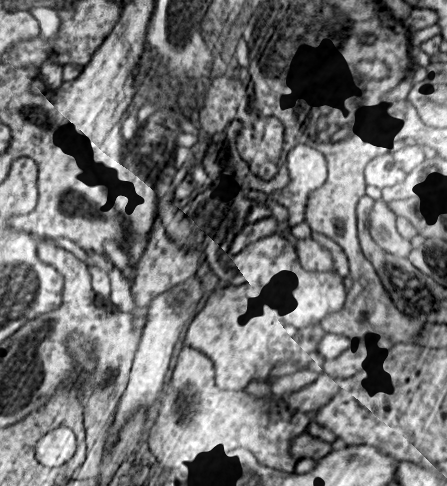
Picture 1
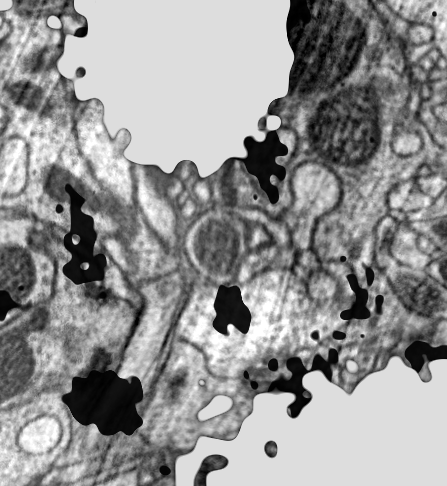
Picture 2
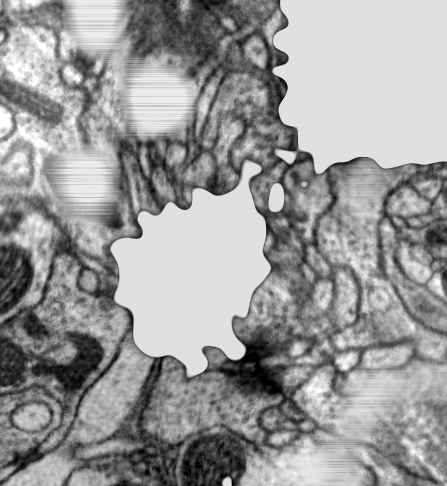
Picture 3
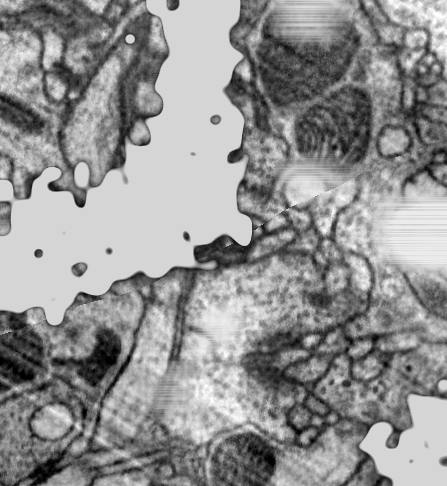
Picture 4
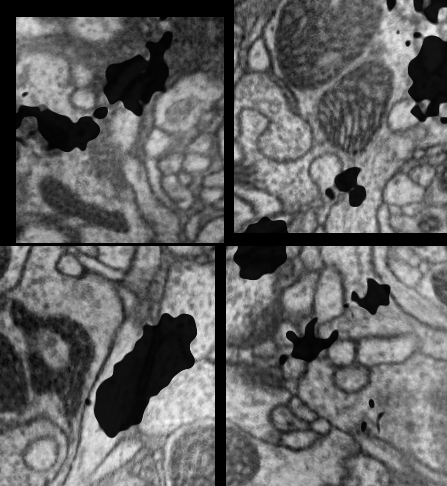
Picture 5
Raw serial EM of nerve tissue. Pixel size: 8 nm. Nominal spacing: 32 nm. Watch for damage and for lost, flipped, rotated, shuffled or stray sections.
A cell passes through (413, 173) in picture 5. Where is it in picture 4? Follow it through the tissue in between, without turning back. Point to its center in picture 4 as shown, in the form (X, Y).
(446, 174)

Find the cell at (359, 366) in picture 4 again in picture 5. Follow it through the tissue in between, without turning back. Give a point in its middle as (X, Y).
(348, 380)

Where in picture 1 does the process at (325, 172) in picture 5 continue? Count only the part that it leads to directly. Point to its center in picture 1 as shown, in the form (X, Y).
(307, 169)

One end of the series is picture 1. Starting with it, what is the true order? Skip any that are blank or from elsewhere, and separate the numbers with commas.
1, 2, 4, 3, 5

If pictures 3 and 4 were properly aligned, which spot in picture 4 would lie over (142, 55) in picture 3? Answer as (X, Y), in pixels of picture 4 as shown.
(129, 77)

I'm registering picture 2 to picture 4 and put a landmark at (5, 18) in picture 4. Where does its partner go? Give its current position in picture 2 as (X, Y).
(24, 7)

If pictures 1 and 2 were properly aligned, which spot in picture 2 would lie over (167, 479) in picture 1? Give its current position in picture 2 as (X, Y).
(154, 460)

